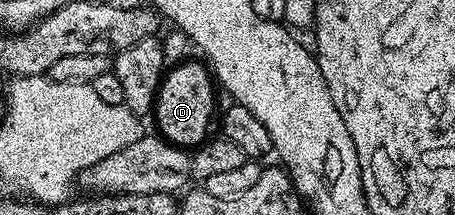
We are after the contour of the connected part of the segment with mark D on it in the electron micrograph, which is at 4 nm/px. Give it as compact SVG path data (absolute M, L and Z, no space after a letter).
M204 62L181 63L166 70L161 87L157 90L155 116L161 138L169 140L175 147L196 149L206 142L210 134L209 122L213 119L213 87L215 79Z

